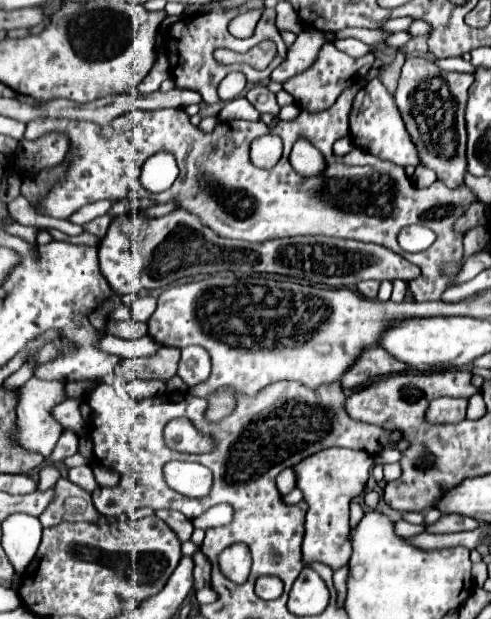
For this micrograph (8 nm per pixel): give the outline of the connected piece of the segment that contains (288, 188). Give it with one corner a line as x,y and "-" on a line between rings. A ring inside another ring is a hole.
350,86
346,88
338,100
322,112
310,114
306,110
300,112
300,116
292,122
284,122
284,120
274,120
272,126
266,126
264,122
246,122
246,120
228,120
228,122
220,122
214,132
204,132
198,126
192,126
190,117
182,108
166,108
166,110
134,110
128,114
122,114
118,118
114,118
110,125
107,126
107,139
115,135
115,130
118,132
116,138
112,140
102,140
100,138
100,126
94,122
84,122
84,120
34,120
28,122
26,128
26,140
36,140
44,134
56,132
56,134
64,134
70,140
70,148
66,154
66,162
68,162
68,170
66,176
62,180
58,180
52,190
38,202
34,204
34,210
38,214
46,214
52,218
68,218
70,214
74,214
80,206
88,204
88,202
96,202
96,200
111,200
118,201
130,199
132,202
138,202
142,198
150,198
156,204
166,204
170,200
176,200
178,208
186,208
188,212
194,212
194,216
202,218
202,224
206,224
206,228
214,230
218,236
222,238
236,238
236,240
246,240
246,242
266,242
266,240
274,240
274,238
286,238
286,236
302,236
302,234
322,234
322,236
334,236
334,238
352,238
352,240
360,240
360,242
374,242
380,246
386,246
388,250
404,256
406,260
410,260
412,264
416,264
420,268
420,276
408,282
410,292
414,294
414,298
418,302
424,300
438,300
442,296
442,292
450,286
450,282
454,278
442,276
442,266
450,260
460,260
462,258
462,234
454,232
454,222
456,218
468,208
470,202
474,202
474,194
466,188
460,186
456,190
446,188
442,182
434,182
428,188
418,190
416,186
410,184
410,178
406,176
402,166
390,164
388,160
378,160
374,158
372,166
348,166
336,160
334,152
332,152
332,144
336,140
345,137
350,133
349,130
349,115
352,100
358,92
358,86
-
266,132
270,134
278,134
284,140
284,154
280,158
280,162
270,168
270,170
262,170
256,168
250,162
248,150
250,150
250,142
258,136
264,136
-
298,138
308,138
310,142
322,152
324,160
326,160
326,168
310,178
300,176
298,172
294,172
294,168
288,162
288,154
290,148
294,144
294,140
-
158,150
168,150
176,156
178,160
178,168
180,174
176,178
176,182
160,194
152,194
148,190
142,188
140,184
140,168
146,162
146,158
150,158
152,154
156,154
-
410,224
424,224
426,228
436,232
436,242
428,248
422,250
418,254
410,254
404,252
398,242
396,236
400,232
400,228
410,226

